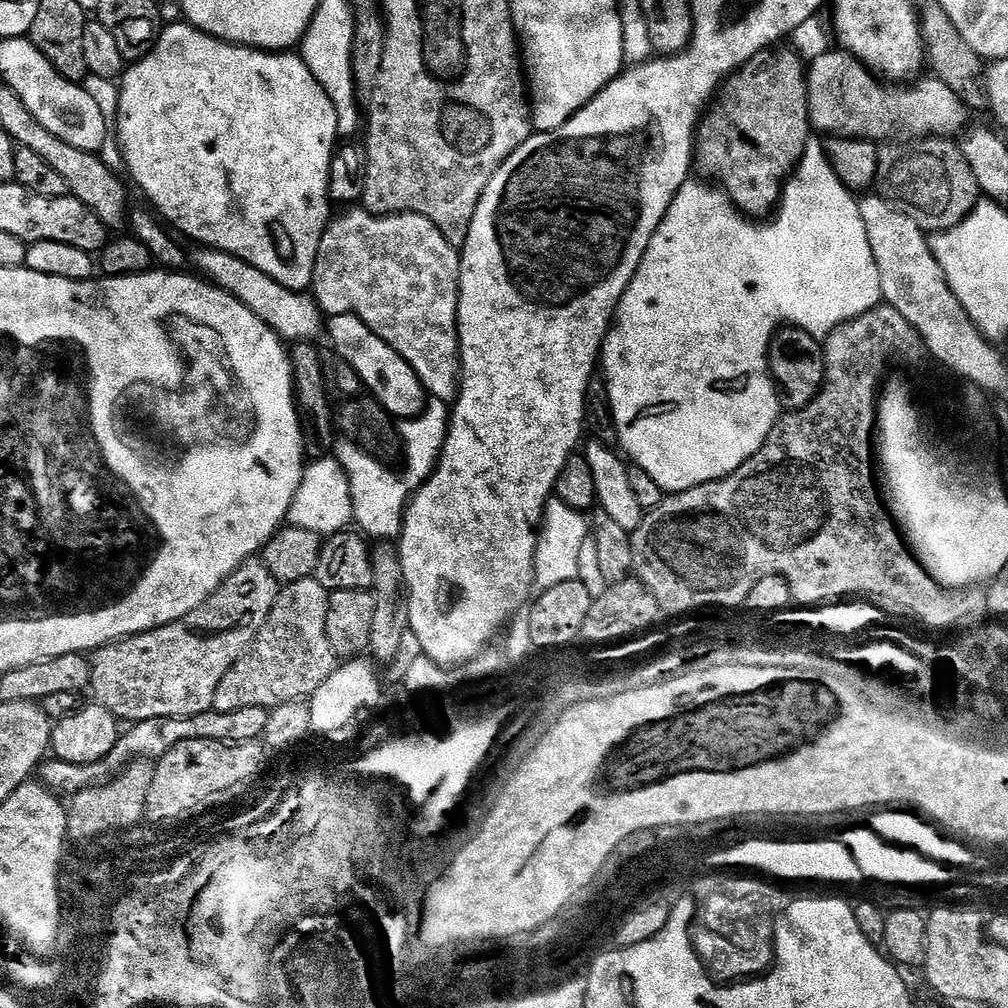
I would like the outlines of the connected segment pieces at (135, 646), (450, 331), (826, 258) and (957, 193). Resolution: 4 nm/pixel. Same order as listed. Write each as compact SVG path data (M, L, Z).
M263 559L245 560L202 607L161 628L95 649L90 685L95 703L106 706L121 722L186 718L213 711L218 682L246 654L281 591L280 581L270 574Z
M352 206L335 217L325 230L318 250L311 291L329 317L355 316L366 322L418 374L425 389L445 402L455 401L460 382L460 262L461 253L453 248L430 222L413 212L396 216L374 216L363 206Z
M809 139L803 158L785 183L778 211L775 213L776 224L764 224L768 222L757 222L745 216L728 199L727 192L711 183L708 184L689 182L678 190L654 238L650 238L650 246L630 286L622 294L620 305L616 308L616 318L612 321L602 349L602 377L608 387L608 407L617 428L619 447L624 447L623 455L635 467L646 470L646 474L650 474L650 478L654 478L654 482L662 486L665 494L690 490L706 482L723 480L731 472L738 470L738 466L742 466L750 457L756 455L756 451L766 442L770 430L782 415L782 400L768 370L768 347L781 326L801 328L811 336L827 338L838 325L866 314L866 310L876 307L882 300L878 266L870 248L866 222L862 220L860 213L860 200L848 191L838 174L834 174L824 153L824 145L819 139Z
M925 136L905 144L908 144L905 148L892 148L883 153L879 195L902 210L902 214L914 218L925 233L935 234L958 226L982 199L963 147L955 139L943 136Z

